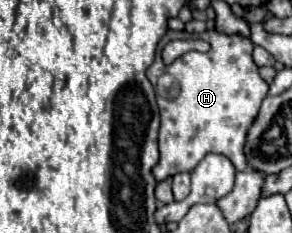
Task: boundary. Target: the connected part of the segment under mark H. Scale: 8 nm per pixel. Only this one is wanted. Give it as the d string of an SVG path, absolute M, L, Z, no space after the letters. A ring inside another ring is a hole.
M167 31L167 35L157 45L155 63L147 69L147 77L155 87L155 95L161 109L161 131L159 131L159 151L161 161L153 169L157 181L167 179L167 175L175 175L181 171L193 171L195 165L207 155L207 153L221 153L225 155L237 171L245 171L245 133L249 131L249 125L253 123L253 117L257 117L257 109L261 107L261 101L265 99L269 85L261 79L259 67L251 59L253 43L241 35L225 35L219 31L205 31L201 35L191 35L187 31ZM173 39L203 39L211 45L207 53L199 51L187 51L179 59L175 59L171 65L165 65L161 59L163 47Z

